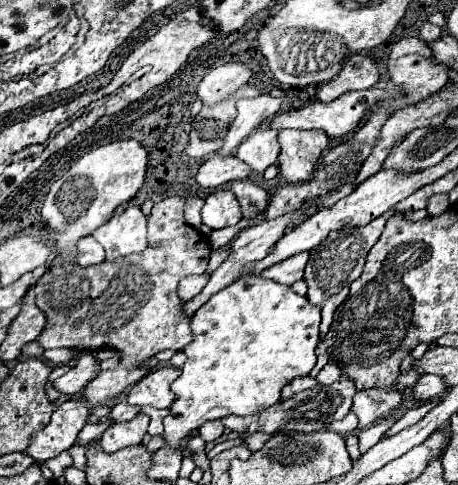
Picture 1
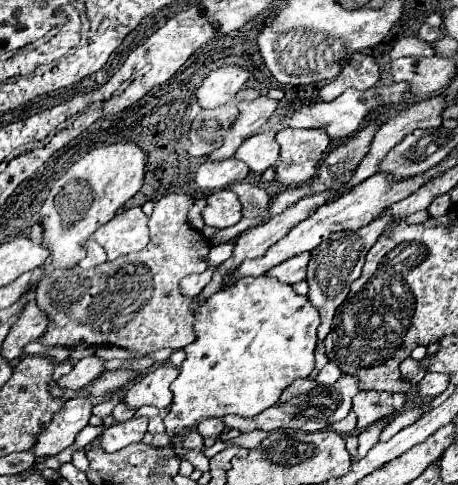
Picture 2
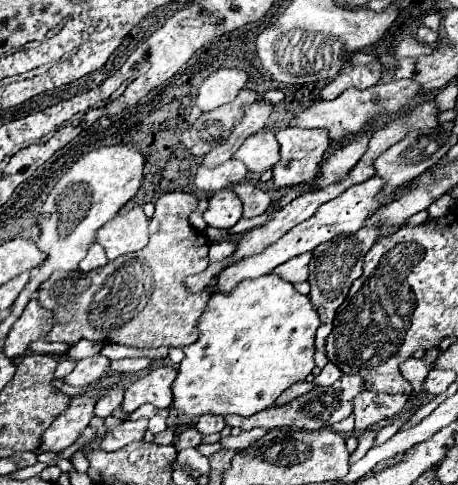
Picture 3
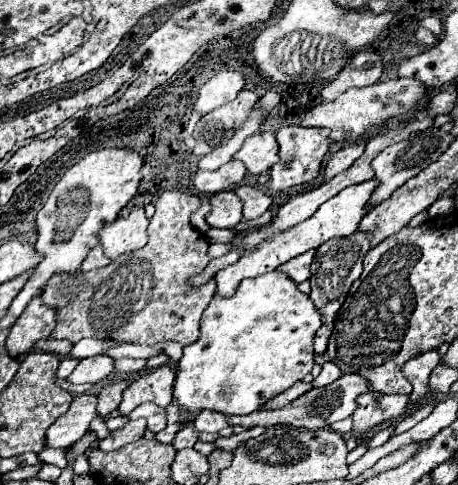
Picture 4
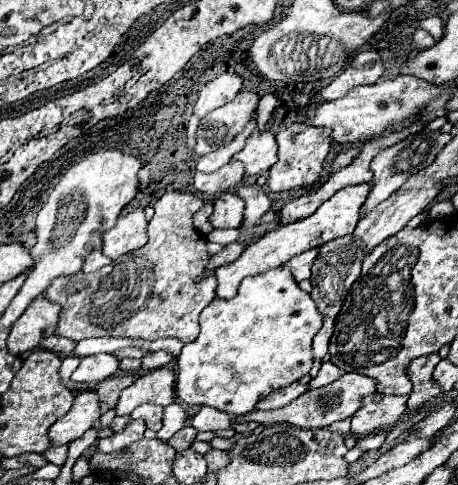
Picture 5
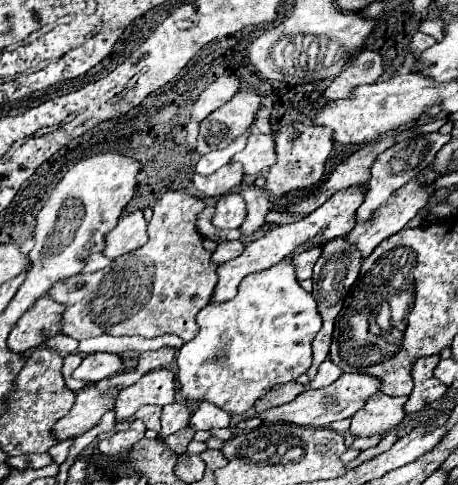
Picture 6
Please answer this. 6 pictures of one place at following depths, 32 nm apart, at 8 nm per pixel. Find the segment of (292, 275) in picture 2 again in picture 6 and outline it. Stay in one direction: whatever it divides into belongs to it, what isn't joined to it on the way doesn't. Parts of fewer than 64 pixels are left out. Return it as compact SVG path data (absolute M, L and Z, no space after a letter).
M312 248L312 250L306 250L302 252L300 256L296 256L296 278L298 280L306 280L306 278L312 278L312 268L316 264L316 260L320 258L322 254L322 248Z

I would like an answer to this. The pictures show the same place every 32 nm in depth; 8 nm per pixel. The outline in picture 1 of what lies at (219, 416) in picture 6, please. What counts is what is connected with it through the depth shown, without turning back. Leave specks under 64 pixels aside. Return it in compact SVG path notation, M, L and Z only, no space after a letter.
M220 420L204 422L204 426L200 426L200 430L198 430L198 434L200 434L206 442L208 442L208 440L216 440L216 438L220 438L222 432L224 432L224 424L222 424Z

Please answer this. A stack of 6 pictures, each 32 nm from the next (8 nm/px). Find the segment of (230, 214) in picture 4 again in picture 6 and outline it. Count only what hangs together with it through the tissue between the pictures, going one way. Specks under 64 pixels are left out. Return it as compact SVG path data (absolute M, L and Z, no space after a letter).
M230 192L216 202L216 214L212 224L220 230L226 228L240 228L246 220L246 202L238 192Z

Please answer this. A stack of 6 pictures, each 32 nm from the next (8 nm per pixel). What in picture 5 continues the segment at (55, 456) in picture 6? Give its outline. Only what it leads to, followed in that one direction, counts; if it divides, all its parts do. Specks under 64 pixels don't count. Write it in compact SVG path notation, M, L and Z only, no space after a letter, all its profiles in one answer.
M69 444L58 447L50 447L48 450L46 450L46 452L43 453L43 455L49 462L62 467L66 462L69 447L68 445Z

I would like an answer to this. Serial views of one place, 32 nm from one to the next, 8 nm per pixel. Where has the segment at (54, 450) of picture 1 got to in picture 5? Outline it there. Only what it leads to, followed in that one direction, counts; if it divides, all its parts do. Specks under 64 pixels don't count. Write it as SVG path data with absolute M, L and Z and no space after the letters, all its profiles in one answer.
M96 390L78 392L74 404L66 416L56 420L50 428L50 440L54 446L80 438L102 416L102 400Z

